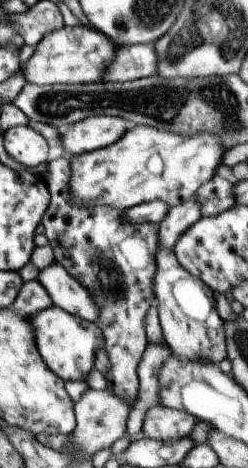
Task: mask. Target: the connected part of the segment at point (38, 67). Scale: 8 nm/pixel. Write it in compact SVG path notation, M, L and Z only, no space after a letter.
M65 25L61 30L49 32L34 48L34 54L19 72L24 69L27 84L37 86L102 82L117 50L117 46L108 36L85 25Z

